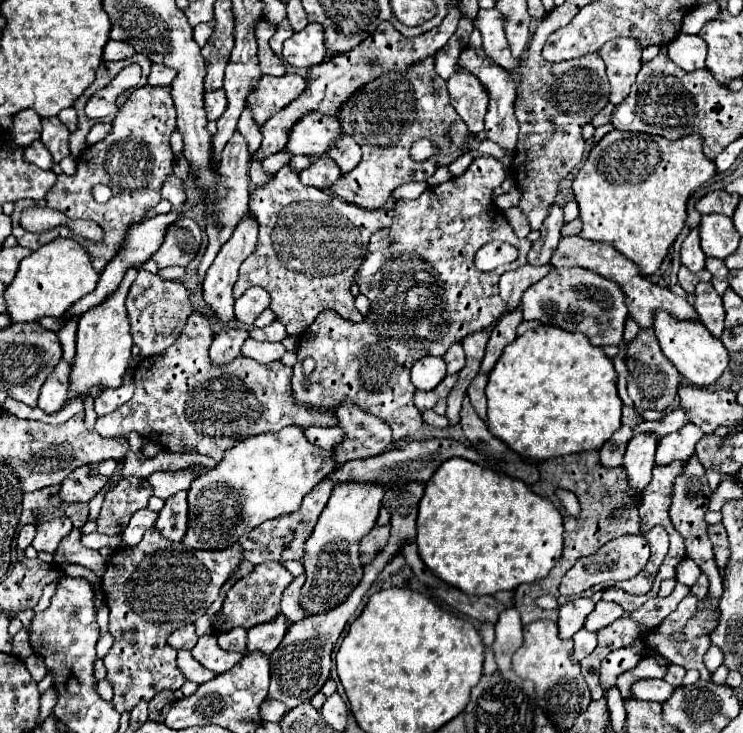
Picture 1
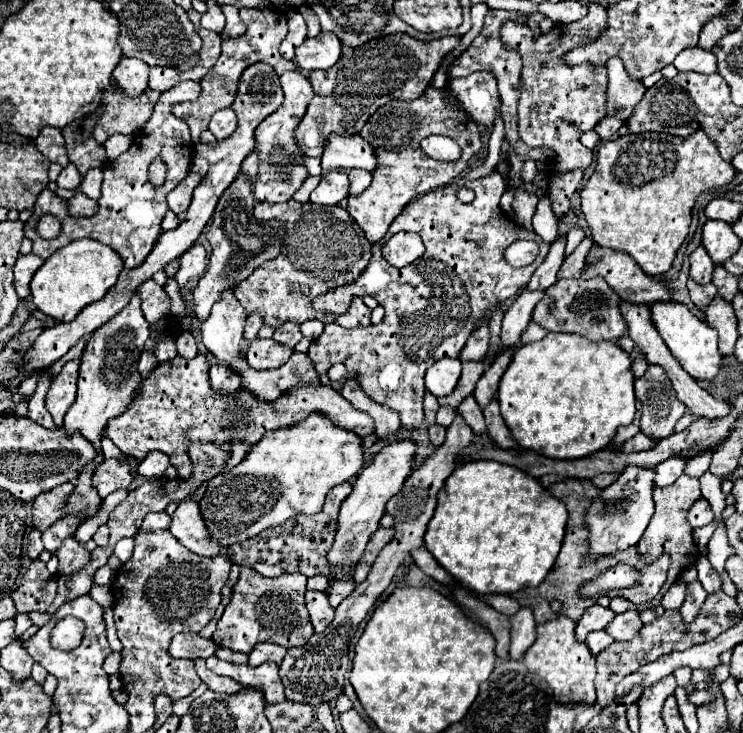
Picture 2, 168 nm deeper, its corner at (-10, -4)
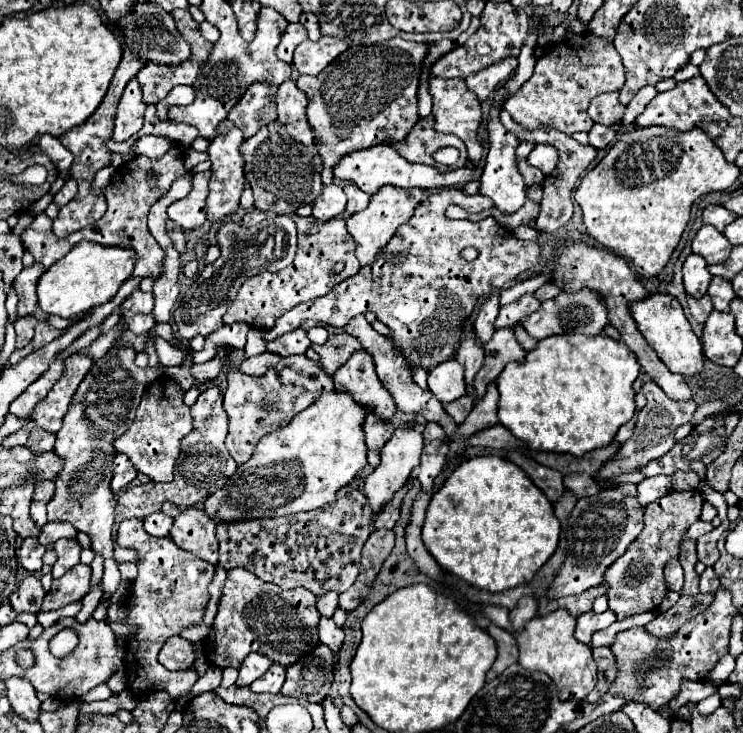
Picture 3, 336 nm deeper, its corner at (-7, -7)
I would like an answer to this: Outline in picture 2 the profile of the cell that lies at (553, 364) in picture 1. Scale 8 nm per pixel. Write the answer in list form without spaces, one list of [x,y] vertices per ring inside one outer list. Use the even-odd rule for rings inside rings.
[[[548,333],[540,341],[522,345],[514,353],[498,387],[500,413],[512,431],[514,441],[520,447],[550,459],[576,459],[606,449],[612,443],[616,429],[632,423],[636,413],[634,373],[630,365],[632,357],[616,343],[590,343],[584,337],[570,333]]]

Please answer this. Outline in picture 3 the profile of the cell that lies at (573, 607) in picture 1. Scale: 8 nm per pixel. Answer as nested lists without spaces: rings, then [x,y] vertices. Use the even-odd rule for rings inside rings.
[[[611,610],[603,612],[603,614],[595,614],[595,612],[585,612],[577,618],[577,630],[575,630],[575,638],[583,644],[591,644],[591,636],[597,630],[603,630],[607,626],[611,626],[615,622],[615,614]]]

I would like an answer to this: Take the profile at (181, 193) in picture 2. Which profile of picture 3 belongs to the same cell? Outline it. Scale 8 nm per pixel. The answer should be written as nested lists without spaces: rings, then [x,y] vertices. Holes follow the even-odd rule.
[[[211,170],[207,172],[199,172],[193,176],[193,190],[173,202],[167,210],[169,218],[179,224],[183,230],[197,230],[205,224],[207,220],[207,206],[205,206],[205,198],[207,198],[207,184],[209,184],[209,176],[211,176]]]

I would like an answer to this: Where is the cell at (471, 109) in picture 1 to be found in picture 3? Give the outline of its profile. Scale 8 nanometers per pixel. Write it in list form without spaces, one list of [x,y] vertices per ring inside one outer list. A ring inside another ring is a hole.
[[[505,58],[499,64],[491,64],[489,68],[483,68],[471,76],[465,78],[467,86],[471,88],[471,92],[475,92],[479,96],[479,100],[485,100],[497,86],[499,82],[505,82],[517,68],[517,60]]]

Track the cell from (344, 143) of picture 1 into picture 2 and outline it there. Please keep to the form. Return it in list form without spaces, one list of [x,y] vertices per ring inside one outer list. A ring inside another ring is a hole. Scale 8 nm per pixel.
[[[352,169],[348,173],[348,177],[350,177],[350,195],[362,193],[372,181],[372,175],[368,171],[364,171],[364,169]]]

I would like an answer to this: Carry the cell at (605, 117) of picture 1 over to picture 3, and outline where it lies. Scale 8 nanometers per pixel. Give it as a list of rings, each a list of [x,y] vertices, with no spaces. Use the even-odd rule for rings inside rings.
[[[593,124],[593,128],[589,130],[589,144],[597,150],[605,150],[609,148],[613,142],[617,140],[617,134],[603,124]]]

